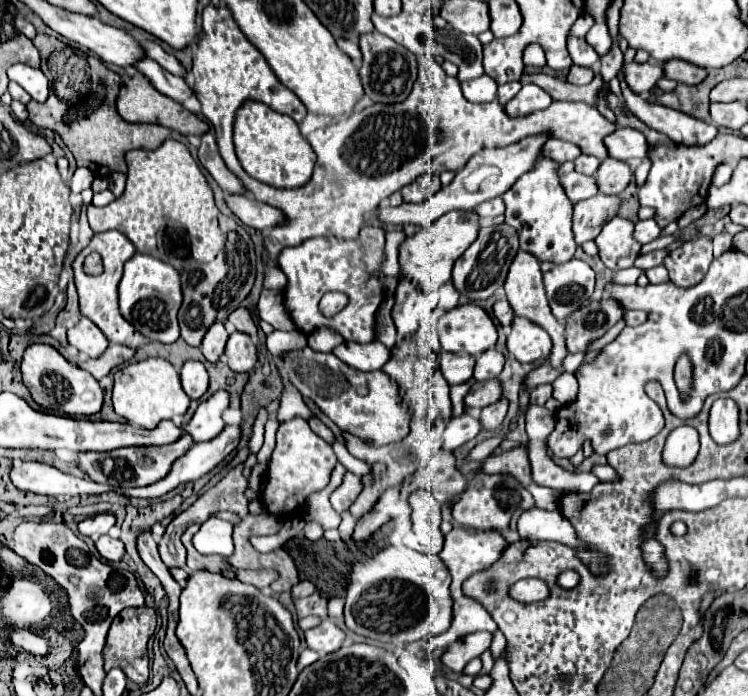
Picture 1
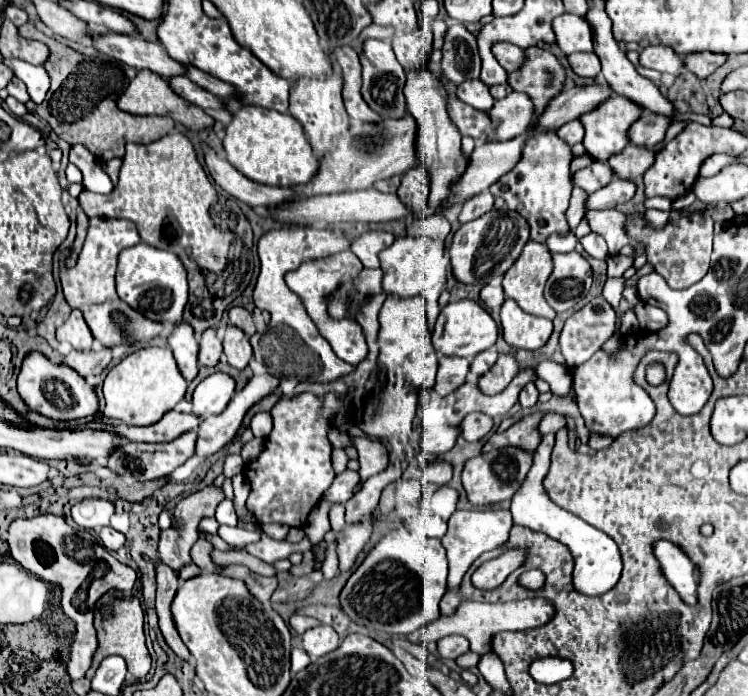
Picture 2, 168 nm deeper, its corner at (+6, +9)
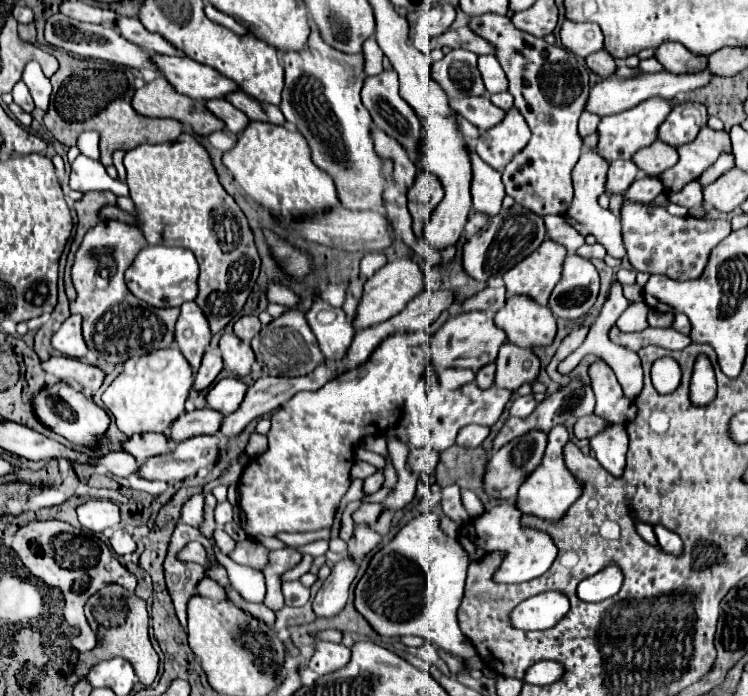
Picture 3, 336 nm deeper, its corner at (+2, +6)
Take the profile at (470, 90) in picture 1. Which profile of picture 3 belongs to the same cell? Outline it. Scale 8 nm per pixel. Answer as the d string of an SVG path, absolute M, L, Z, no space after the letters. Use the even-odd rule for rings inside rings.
M466 96L462 100L450 100L450 104L458 114L462 114L468 122L472 122L482 132L500 124L500 118L506 116L506 112L496 108L488 100L488 96Z

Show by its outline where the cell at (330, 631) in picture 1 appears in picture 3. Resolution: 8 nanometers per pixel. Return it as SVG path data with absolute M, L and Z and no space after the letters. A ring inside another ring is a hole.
M316 642L316 654L312 656L308 668L324 676L328 672L336 672L344 668L348 662L350 662L350 650L344 644Z

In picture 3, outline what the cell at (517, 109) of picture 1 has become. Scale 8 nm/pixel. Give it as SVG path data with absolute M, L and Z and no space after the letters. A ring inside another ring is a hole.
M510 108L506 118L498 126L490 128L484 136L478 138L476 152L486 164L502 172L512 156L516 156L516 152L520 152L528 144L528 140L530 128L526 120L516 108Z

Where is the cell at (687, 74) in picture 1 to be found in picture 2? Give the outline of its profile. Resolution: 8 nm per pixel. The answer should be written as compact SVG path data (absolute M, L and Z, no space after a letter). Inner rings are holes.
M690 53L684 57L684 67L694 73L696 77L704 79L708 75L712 75L722 63L726 61L726 55L716 55L716 53Z

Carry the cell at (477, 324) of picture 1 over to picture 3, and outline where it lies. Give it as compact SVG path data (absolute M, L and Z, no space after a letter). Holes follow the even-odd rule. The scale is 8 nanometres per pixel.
M462 312L458 316L450 316L448 322L444 322L430 338L430 356L440 370L470 368L472 372L478 372L482 366L496 360L504 340L506 334L494 324L494 318L488 312Z

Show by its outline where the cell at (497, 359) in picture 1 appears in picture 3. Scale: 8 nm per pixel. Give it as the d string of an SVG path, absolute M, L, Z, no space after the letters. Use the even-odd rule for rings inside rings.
M496 364L484 366L484 368L478 372L478 376L476 376L476 384L478 384L480 388L490 388L490 386L494 384L494 372L496 372Z

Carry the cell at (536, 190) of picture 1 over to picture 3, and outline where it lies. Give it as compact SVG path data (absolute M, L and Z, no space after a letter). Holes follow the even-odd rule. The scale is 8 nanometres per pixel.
M470 16L468 26L478 36L484 36L492 48L496 46L496 60L508 78L508 92L514 96L516 110L524 116L532 130L528 146L514 156L504 168L502 180L506 194L538 216L564 214L572 202L570 172L580 158L582 138L578 134L578 118L584 112L590 92L590 70L586 62L572 56L562 46L548 44L544 38L520 32L510 16Z

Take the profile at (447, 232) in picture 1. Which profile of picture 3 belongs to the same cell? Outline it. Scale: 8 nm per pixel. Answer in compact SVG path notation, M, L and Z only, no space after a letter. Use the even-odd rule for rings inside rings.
M400 258L400 260L386 264L364 284L364 294L356 308L356 316L352 318L352 328L364 330L374 324L380 324L382 320L390 320L400 310L404 310L408 300L416 298L422 290L424 290L424 272L416 262L412 262L408 258Z

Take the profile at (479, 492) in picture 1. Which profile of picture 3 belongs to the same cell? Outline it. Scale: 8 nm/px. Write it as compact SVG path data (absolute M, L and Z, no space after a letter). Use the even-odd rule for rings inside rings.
M540 430L526 432L524 436L518 436L516 440L510 440L506 446L502 446L488 462L488 470L484 478L486 492L494 498L504 498L504 500L514 498L518 494L520 484L524 484L524 480L532 474L536 464L542 462L544 448L546 448L546 432L540 432Z

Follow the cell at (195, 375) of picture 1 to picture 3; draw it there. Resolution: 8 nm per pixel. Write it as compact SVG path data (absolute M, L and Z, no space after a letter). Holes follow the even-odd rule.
M184 302L180 318L176 322L176 344L192 364L194 372L200 366L202 354L210 344L210 338L212 334L204 312L200 312L196 302Z

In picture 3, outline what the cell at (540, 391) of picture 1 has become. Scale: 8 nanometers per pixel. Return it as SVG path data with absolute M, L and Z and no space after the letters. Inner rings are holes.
M532 394L528 396L518 396L512 406L510 406L510 416L518 416L518 418L524 418L528 414L532 414L532 410L536 408L536 402L532 398Z

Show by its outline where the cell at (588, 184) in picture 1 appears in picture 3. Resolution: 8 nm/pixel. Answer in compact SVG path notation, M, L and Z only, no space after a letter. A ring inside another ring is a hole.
M616 160L616 162L610 162L608 182L606 182L608 192L620 194L620 192L628 190L630 184L636 180L638 174L640 174L640 170L636 168L636 164L632 160Z

